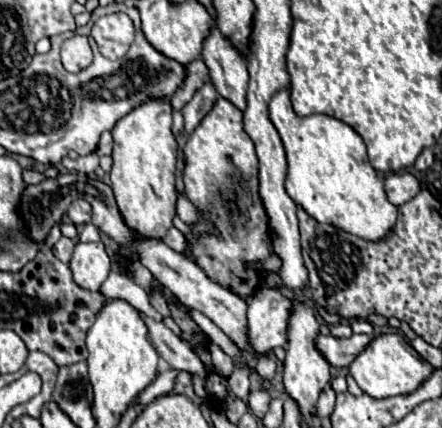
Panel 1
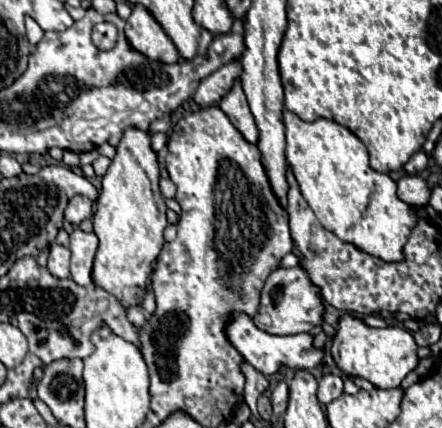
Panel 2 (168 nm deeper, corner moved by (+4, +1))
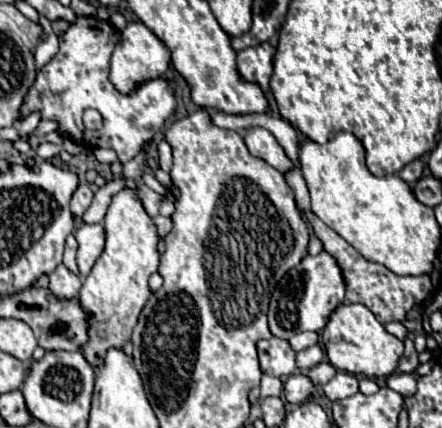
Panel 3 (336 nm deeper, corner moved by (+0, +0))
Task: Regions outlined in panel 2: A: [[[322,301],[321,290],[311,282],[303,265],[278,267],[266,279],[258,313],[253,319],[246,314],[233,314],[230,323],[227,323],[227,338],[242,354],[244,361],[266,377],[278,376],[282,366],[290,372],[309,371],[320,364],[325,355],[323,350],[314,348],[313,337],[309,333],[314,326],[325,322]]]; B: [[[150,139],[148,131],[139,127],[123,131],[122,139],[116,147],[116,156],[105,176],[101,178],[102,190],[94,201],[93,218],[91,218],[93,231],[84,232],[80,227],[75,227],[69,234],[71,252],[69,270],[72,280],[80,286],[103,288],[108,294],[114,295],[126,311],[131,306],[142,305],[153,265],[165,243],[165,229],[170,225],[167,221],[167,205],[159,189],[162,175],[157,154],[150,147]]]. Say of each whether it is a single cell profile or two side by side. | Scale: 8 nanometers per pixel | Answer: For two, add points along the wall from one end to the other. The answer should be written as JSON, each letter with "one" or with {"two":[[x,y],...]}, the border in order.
{"A":{"two":[[253,319],[253,322],[260,329],[269,333],[277,335],[308,333]]},"B":{"two":[[93,230],[93,233],[98,238],[91,268],[91,282],[93,286]]}}

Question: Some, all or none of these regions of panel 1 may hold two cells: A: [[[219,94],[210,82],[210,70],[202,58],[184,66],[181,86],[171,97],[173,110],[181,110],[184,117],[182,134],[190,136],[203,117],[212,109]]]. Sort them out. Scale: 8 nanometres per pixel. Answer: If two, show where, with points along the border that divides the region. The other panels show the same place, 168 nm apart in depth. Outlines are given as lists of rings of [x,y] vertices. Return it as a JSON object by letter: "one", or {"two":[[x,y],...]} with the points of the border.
{"A":{"two":[[209,82],[205,82],[181,110]]}}

